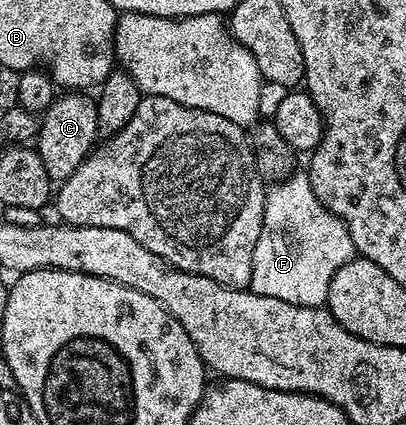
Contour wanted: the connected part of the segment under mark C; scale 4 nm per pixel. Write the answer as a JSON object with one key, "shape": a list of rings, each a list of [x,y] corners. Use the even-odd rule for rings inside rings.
{"shape":[[[65,91],[61,94],[45,110],[35,138],[37,154],[43,159],[43,167],[47,167],[47,175],[53,183],[68,179],[85,158],[94,152],[93,144],[99,140],[96,100],[81,91]]]}

